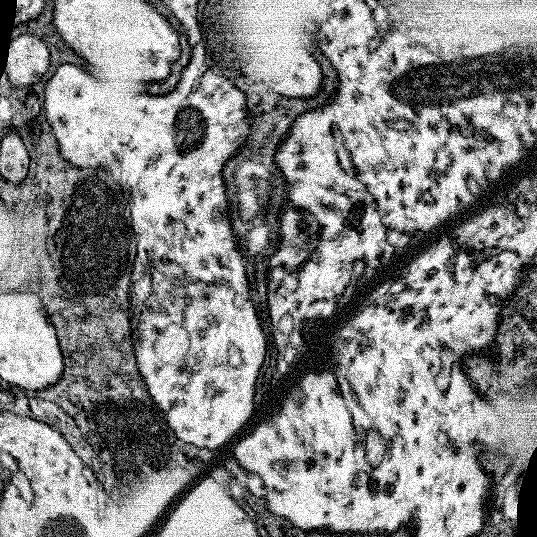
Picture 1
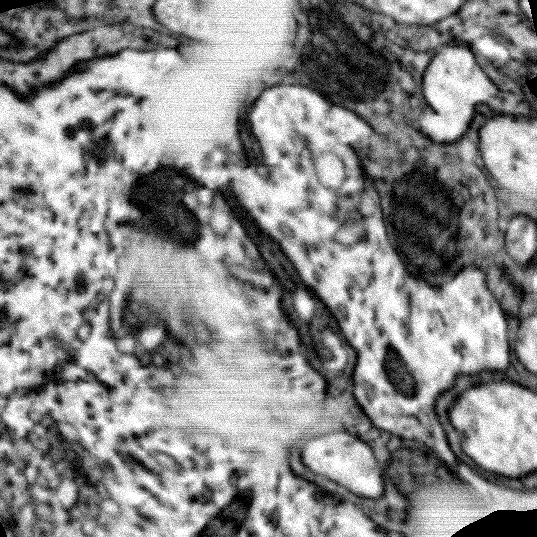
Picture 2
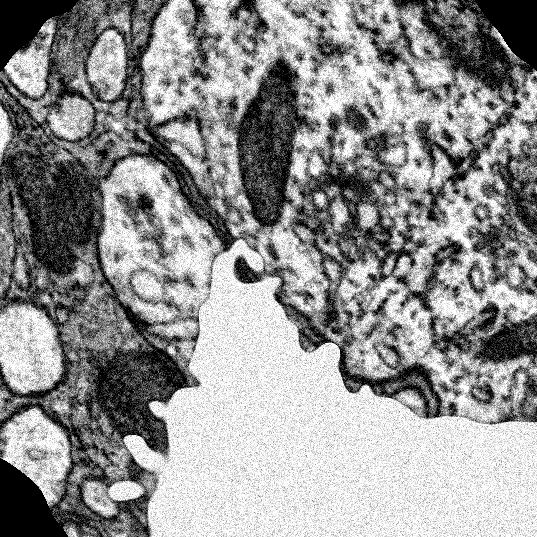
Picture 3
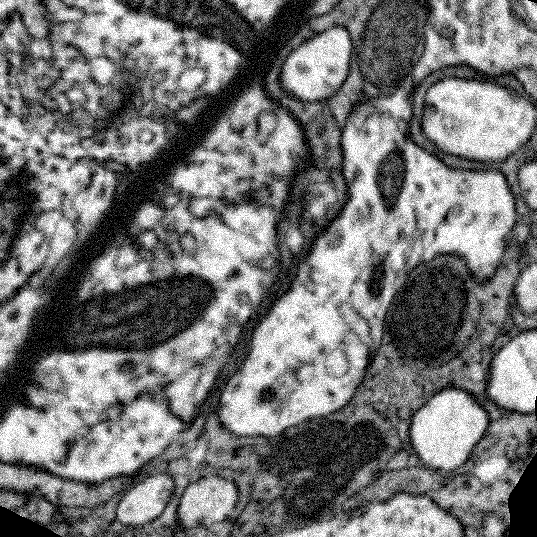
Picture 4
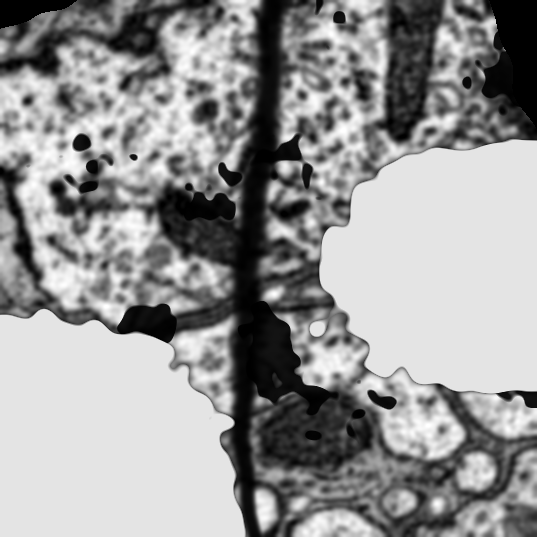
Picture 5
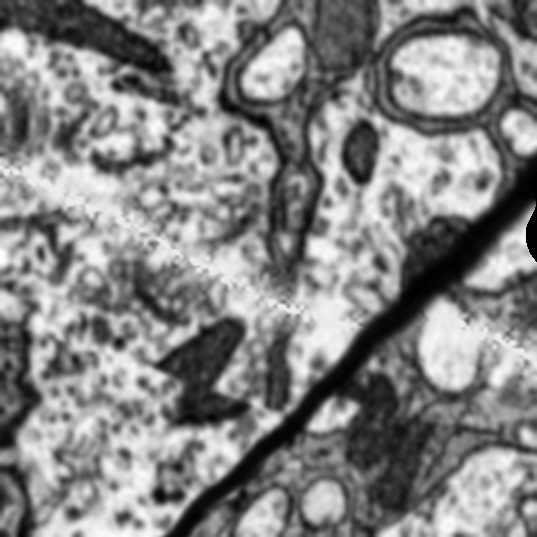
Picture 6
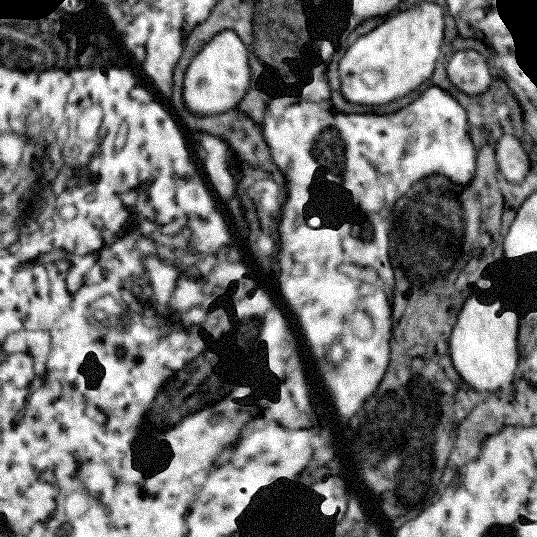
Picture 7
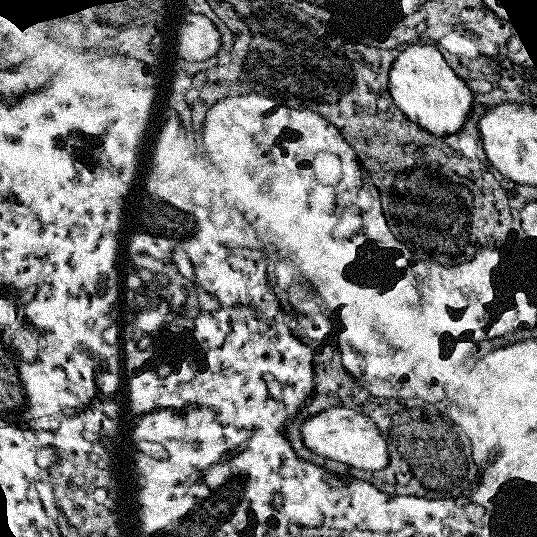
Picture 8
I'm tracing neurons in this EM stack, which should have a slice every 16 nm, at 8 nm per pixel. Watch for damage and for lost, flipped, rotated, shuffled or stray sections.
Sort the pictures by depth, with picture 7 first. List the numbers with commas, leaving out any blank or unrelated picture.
7, 4, 3, 6, 8, 2, 5, 1

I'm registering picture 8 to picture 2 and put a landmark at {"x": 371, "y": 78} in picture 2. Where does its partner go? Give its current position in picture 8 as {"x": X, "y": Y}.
{"x": 335, "y": 77}

